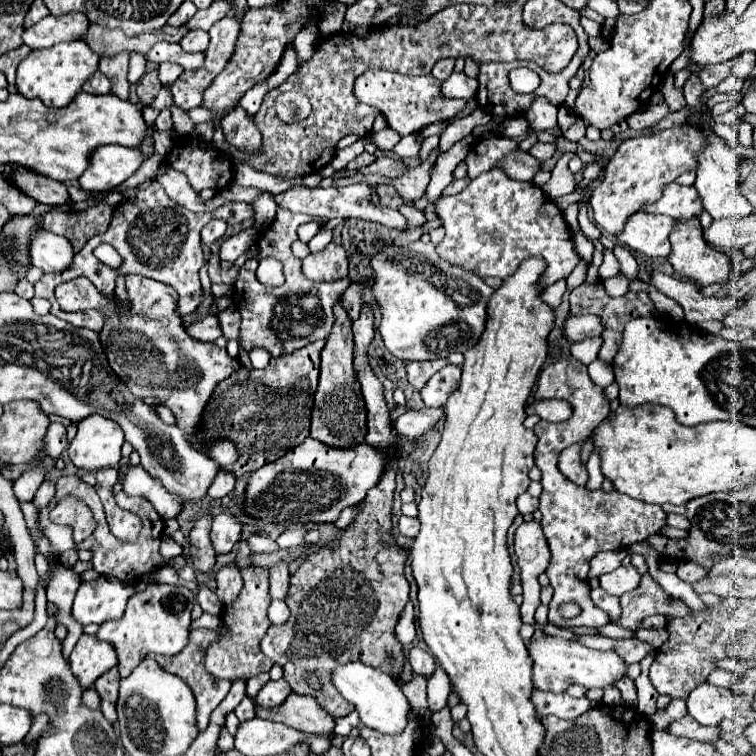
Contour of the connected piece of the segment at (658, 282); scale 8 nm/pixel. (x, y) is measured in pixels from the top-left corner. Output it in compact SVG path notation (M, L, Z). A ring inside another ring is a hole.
M653 273L649 277L649 283L665 293L667 297L675 299L683 311L685 311L685 321L691 325L717 319L723 321L723 317L733 311L741 301L735 301L731 297L707 297L701 293L701 289L693 281L681 281L675 277L669 277L665 273Z

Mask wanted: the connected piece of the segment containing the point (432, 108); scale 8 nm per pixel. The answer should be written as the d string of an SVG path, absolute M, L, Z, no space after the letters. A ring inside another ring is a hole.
M365 71L355 81L355 97L383 113L387 127L397 131L401 137L411 135L413 131L421 131L431 123L453 119L465 107L465 101L445 99L441 95L441 81L433 79L433 75L409 77L391 71Z

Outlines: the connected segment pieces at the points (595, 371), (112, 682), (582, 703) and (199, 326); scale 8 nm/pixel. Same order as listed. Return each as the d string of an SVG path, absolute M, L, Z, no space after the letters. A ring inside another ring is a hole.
M595 359L595 361L589 365L589 377L591 377L597 385L601 385L601 387L609 387L609 385L615 381L611 363L605 363L605 361L601 361L601 359Z
M113 667L111 671L107 671L105 675L101 675L95 681L95 689L101 697L101 713L105 715L105 719L113 725L117 721L117 711L115 711L115 703L117 703L117 691L119 691L119 671L117 667Z
M533 691L531 701L535 703L537 719L543 719L547 715L557 715L569 721L575 721L579 715L601 705L601 701L591 701L587 697L575 699L567 693L547 693L547 691Z
M209 315L201 321L195 321L187 327L189 335L193 335L195 339L199 341L215 341L217 337L221 337L221 325L219 325L219 319L215 315Z

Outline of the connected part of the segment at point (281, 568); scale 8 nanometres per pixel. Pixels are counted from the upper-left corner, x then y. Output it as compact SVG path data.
M281 561L281 563L275 563L271 569L269 569L271 577L269 577L269 595L275 597L275 599L285 599L287 597L287 591L289 591L289 571L287 571L287 563Z

